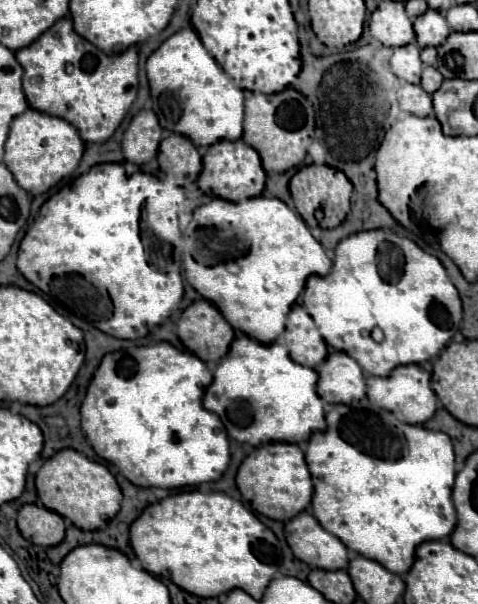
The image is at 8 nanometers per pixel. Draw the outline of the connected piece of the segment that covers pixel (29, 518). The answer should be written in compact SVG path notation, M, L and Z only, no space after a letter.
M23 505L17 515L17 527L27 541L39 547L59 545L65 537L63 517L39 505Z

